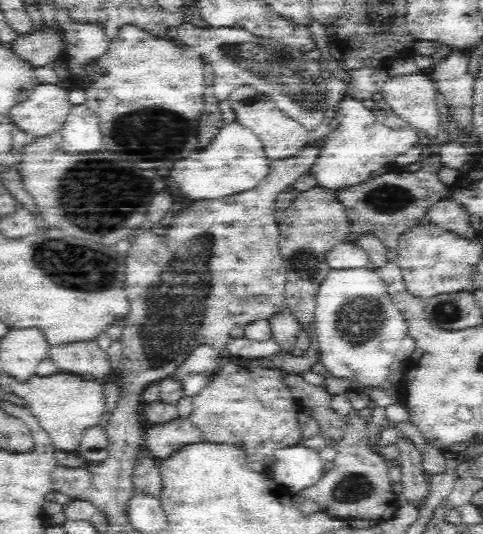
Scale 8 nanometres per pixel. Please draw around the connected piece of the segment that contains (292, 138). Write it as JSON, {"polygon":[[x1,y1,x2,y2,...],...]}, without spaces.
{"polygon":[[246,86,238,88,236,92,232,91,232,108,238,117,238,120,242,122,242,125,246,126,246,129,250,128,257,134,262,141,265,153,270,160,278,161,282,158,288,158,294,156,302,146,306,145,308,140,308,129,304,127,296,118,292,118,288,114,284,114,274,102,273,98,269,96,254,96,250,98,246,92]]}

